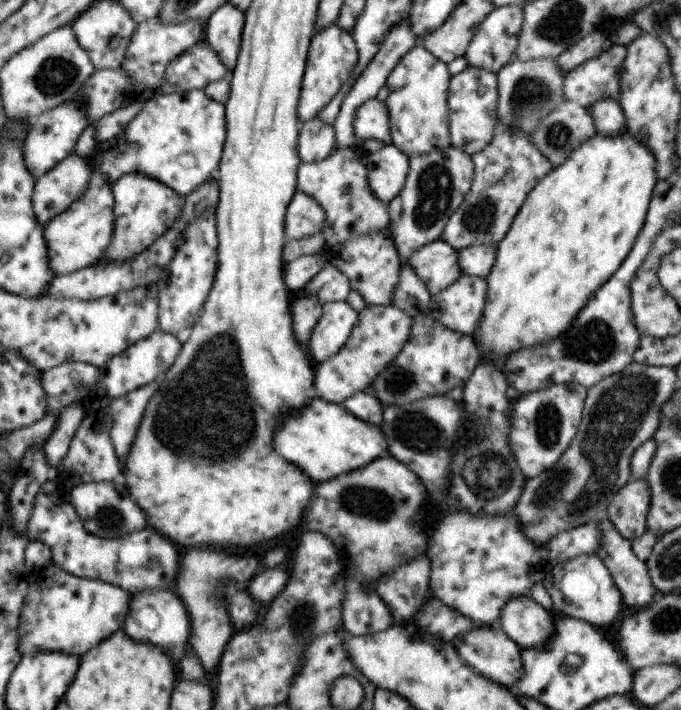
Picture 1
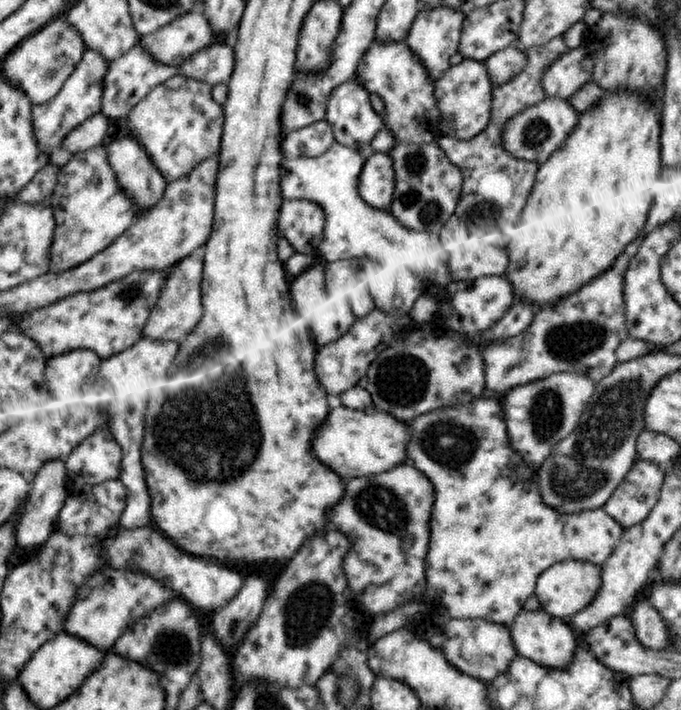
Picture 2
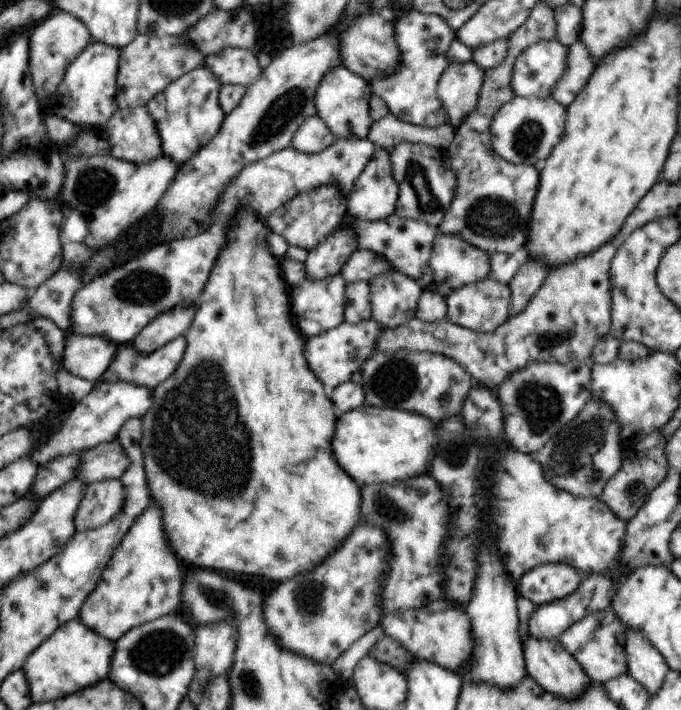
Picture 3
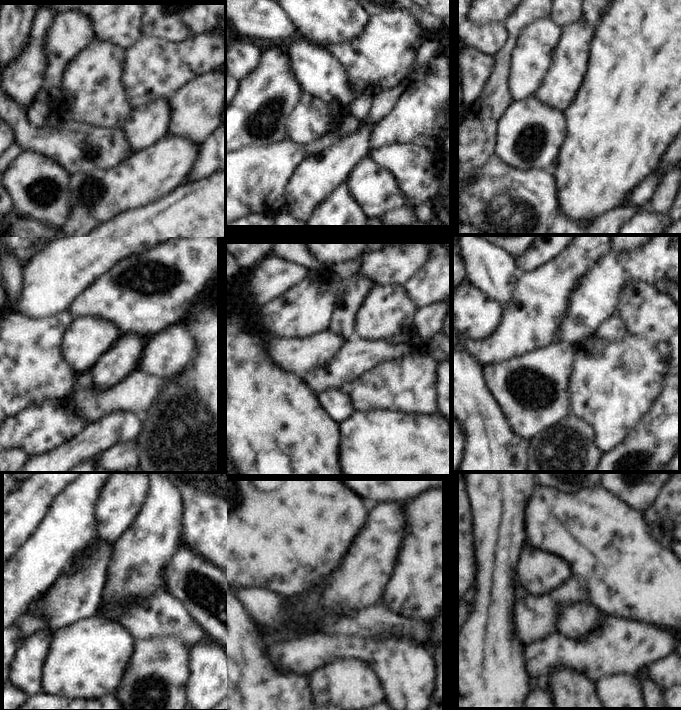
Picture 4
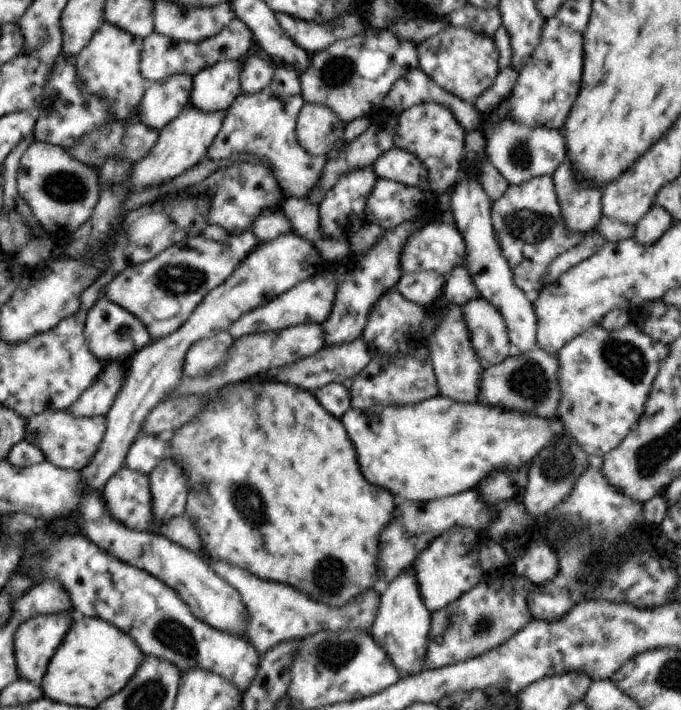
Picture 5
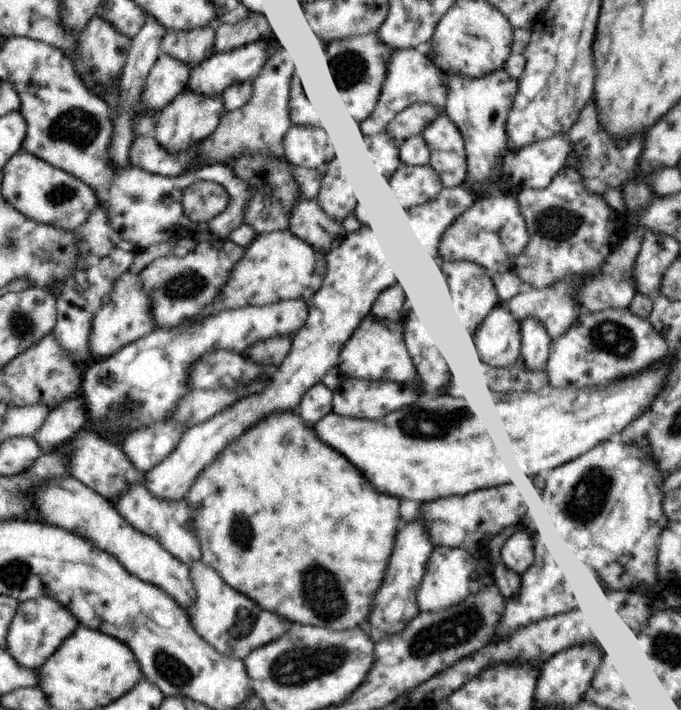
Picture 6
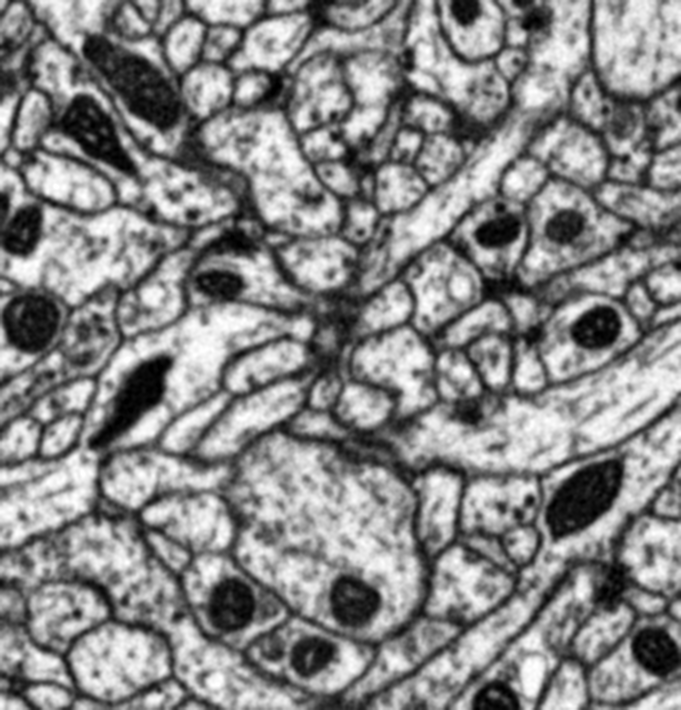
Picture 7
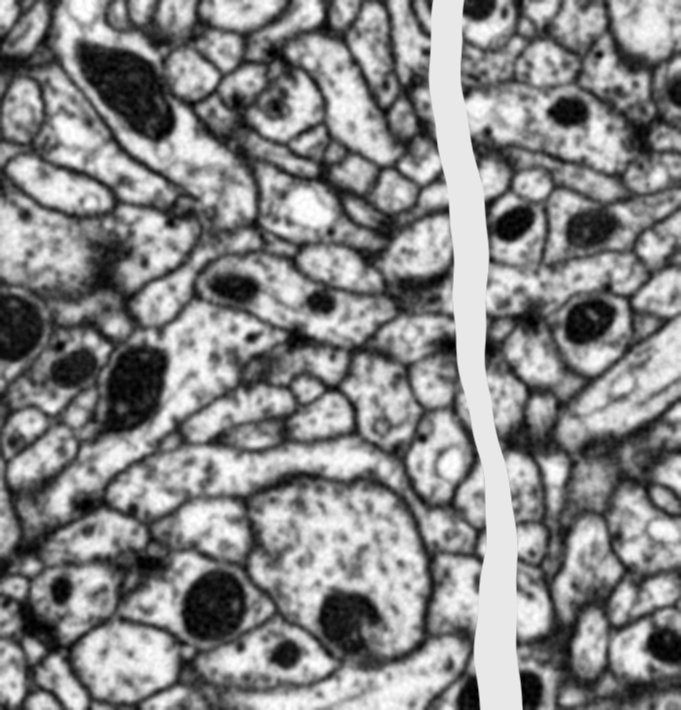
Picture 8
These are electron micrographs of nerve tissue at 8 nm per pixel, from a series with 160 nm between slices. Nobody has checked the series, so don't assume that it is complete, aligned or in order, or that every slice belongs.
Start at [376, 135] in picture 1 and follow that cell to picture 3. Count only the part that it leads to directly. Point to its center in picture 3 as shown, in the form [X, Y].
[343, 99]

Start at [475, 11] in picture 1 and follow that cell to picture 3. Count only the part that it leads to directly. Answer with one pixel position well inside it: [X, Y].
[423, 40]

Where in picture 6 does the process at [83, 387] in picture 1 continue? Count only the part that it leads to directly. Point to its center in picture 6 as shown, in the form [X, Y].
[127, 319]

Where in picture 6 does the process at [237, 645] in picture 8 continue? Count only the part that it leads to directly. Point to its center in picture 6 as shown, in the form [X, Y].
[312, 670]

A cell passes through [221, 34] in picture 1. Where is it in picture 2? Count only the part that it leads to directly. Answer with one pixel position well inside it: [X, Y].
[223, 8]

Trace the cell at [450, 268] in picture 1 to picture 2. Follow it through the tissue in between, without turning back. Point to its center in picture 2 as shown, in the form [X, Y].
[353, 230]

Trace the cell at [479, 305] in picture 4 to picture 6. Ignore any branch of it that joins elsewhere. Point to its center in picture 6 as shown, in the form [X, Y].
[499, 341]

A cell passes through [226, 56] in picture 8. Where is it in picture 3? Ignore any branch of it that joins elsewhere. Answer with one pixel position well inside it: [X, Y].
[172, 1]

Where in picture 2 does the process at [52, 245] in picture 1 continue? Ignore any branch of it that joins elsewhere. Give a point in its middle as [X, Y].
[89, 212]

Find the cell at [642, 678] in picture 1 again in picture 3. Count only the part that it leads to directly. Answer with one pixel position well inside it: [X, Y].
[626, 691]

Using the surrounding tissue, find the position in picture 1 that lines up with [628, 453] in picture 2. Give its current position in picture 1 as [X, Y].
[623, 455]

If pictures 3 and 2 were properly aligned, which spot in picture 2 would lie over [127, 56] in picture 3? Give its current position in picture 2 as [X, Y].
[122, 58]

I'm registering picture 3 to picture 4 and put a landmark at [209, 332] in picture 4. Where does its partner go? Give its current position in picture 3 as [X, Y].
[220, 335]

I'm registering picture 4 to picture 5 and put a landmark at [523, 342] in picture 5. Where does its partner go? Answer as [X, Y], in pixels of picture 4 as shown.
[519, 338]

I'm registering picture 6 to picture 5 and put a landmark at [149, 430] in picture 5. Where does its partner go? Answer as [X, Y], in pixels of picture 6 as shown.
[137, 437]

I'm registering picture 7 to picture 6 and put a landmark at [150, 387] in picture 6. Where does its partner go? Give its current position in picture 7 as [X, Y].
[163, 380]

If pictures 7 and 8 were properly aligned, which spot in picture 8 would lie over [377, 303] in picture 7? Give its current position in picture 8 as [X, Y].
[361, 304]

